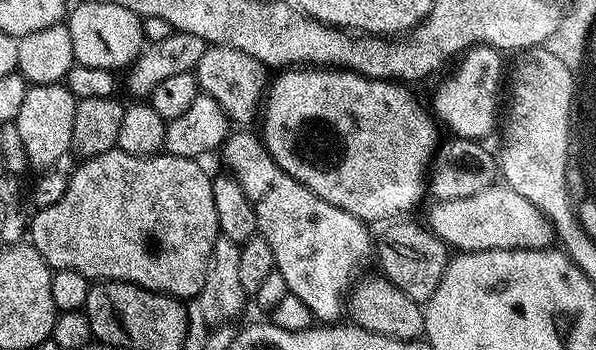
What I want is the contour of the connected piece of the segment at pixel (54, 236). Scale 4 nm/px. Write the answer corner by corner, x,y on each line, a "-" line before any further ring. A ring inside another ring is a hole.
118,147
98,156
88,157
78,166
77,173
69,176
69,185
63,198
59,198
55,206
37,208
34,211
33,225
29,228
28,239
33,249
49,263
50,269
70,268
97,282
125,280
128,284
137,284
140,288
146,288
152,292
164,292
167,296
195,298
205,284
207,262
211,258
211,250
219,235
215,194
212,193
213,180
197,164
200,163
196,159
168,154
158,154
155,156
155,162
141,164
141,162
135,162
135,156
122,152
-
125,166
127,168
147,166
153,172
153,198
159,200
159,204
167,206
167,210
155,208
149,214
117,216
115,208
103,206
105,194
109,196
113,188
121,186
125,182
123,180
125,174
139,174
139,172
125,170

